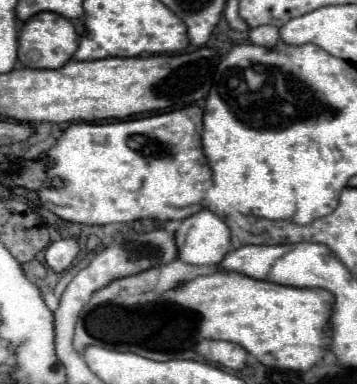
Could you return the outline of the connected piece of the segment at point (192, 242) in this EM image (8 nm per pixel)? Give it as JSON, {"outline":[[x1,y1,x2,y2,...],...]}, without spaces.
{"outline":[[208,209,186,217,176,231,178,259,190,265,218,265,232,249,228,225]]}

